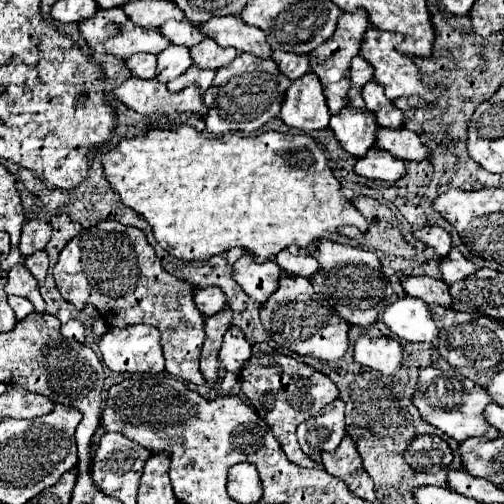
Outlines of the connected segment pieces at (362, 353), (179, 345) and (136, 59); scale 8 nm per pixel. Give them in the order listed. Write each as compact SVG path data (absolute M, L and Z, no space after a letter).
M358 338L354 360L382 374L396 374L402 368L402 344L398 338Z
M104 220L96 226L82 230L78 236L74 236L64 250L58 256L58 262L52 270L56 286L60 294L72 302L78 310L88 302L94 304L100 312L100 316L106 320L106 324L114 328L126 328L132 324L152 324L162 334L162 350L166 358L166 370L192 384L204 384L204 376L200 374L200 352L206 338L204 332L204 314L198 310L194 302L194 286L188 280L180 280L166 272L160 264L160 260L154 254L154 248L146 240L146 232L140 228L124 226L116 220Z
M134 54L132 58L126 60L126 66L132 70L134 76L138 78L156 78L158 68L156 68L156 56L154 54Z

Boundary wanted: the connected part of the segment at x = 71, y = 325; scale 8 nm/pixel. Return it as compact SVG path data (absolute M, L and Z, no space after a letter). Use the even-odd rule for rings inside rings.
M68 320L66 324L62 324L60 332L64 334L64 338L86 344L86 328L84 328L84 324L80 320Z

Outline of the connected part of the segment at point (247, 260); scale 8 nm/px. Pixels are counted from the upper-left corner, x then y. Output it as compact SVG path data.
M248 252L234 262L236 282L250 298L256 298L258 302L266 302L276 292L280 276L282 276L282 270L280 266L276 266L276 262L272 260L256 262L254 256Z

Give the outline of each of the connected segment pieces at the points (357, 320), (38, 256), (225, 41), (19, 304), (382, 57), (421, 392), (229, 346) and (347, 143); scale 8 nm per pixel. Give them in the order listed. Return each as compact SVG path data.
M320 242L316 248L316 260L320 262L320 274L316 278L310 278L314 290L322 294L334 310L346 318L348 324L356 324L362 328L372 326L380 312L392 302L392 286L388 278L382 274L382 264L378 256L370 250L360 250L346 244L336 242Z
M38 250L36 254L28 256L26 258L26 268L38 280L38 284L42 284L44 278L46 278L46 272L48 272L48 254L44 250Z
M236 16L212 18L206 24L200 24L200 28L224 48L232 46L240 52L252 52L260 58L272 58L264 30L246 24Z
M8 296L8 302L10 302L10 306L12 306L12 310L14 310L14 314L16 314L18 320L22 320L22 318L26 318L26 314L34 312L34 306L32 306L32 302L28 298Z
M370 28L364 36L364 42L362 42L362 50L360 50L360 56L364 56L372 68L374 68L374 78L376 82L384 84L384 94L390 98L390 100L396 100L396 98L402 98L402 96L420 96L422 100L426 102L434 102L442 92L444 92L444 86L426 86L422 80L420 80L420 68L414 64L414 60L402 52L398 52L398 44L404 42L404 36L402 34L396 34L396 32L382 32L382 30L376 30L376 28Z
M424 368L418 376L418 386L414 392L414 406L420 410L422 418L440 428L444 434L448 434L450 438L464 442L468 438L500 438L502 434L486 420L484 416L484 408L494 402L492 394L482 388L482 386L468 386L462 382L462 378L466 378L464 374L460 374L456 368L452 370L440 370L440 368Z
M230 326L228 332L224 334L224 344L220 348L220 362L228 372L238 374L240 366L250 358L250 342L244 336L244 332L236 326Z
M344 108L340 114L332 114L330 128L342 142L342 148L356 158L362 158L376 144L376 116L370 110Z

